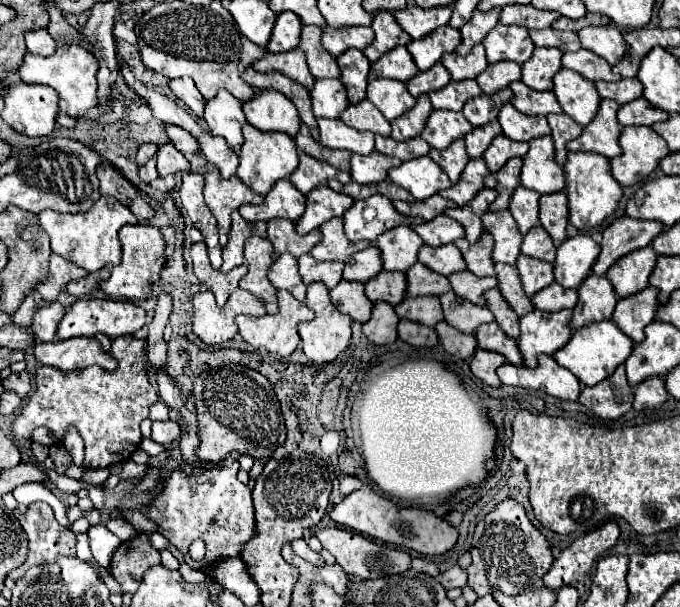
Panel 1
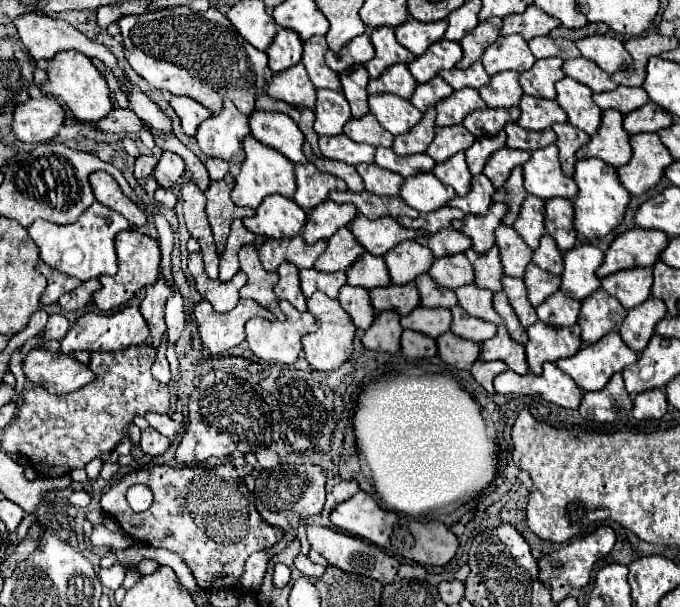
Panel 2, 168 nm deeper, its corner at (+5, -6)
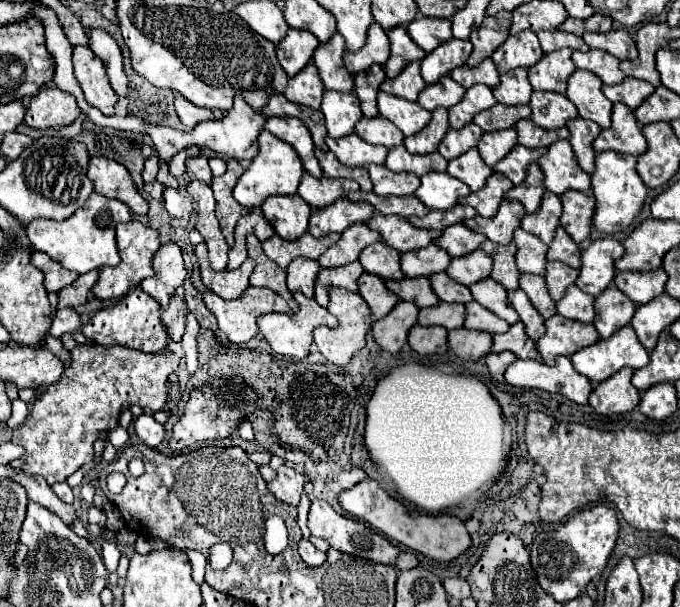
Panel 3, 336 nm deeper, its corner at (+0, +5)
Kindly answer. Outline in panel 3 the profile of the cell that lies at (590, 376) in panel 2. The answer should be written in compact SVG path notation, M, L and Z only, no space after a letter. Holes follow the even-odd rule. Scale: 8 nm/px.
M627 324L619 328L611 338L597 340L595 344L577 350L569 358L577 372L591 382L603 382L617 370L629 366L633 370L649 364L649 354L635 336L635 330Z

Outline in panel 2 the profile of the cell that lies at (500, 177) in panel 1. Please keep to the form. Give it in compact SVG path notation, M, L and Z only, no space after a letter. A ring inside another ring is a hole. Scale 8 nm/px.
M516 167L510 175L510 179L506 181L506 185L494 193L494 201L502 201L510 207L508 215L504 217L504 225L512 227L514 225L514 219L516 215L520 213L520 203L526 199L528 191L524 189L524 177L522 177L522 167Z

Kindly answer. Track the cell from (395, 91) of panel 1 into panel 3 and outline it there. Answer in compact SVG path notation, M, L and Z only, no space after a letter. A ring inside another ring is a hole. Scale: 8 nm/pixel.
M381 90L377 96L377 108L379 114L391 120L405 136L417 134L431 120L431 112L421 108L419 102L401 100L399 96L389 96Z

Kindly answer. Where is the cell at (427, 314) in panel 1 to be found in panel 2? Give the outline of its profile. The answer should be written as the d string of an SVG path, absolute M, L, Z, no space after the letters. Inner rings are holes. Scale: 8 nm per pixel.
M416 307L410 315L402 317L400 323L404 329L412 329L412 331L418 331L418 333L424 333L424 335L436 339L442 333L450 331L452 313L450 313L450 309Z

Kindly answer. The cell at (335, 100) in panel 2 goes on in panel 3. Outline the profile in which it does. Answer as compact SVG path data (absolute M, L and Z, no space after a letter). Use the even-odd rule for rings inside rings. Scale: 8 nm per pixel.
M325 90L321 112L325 114L327 132L333 138L351 134L355 122L363 116L355 94L353 92L337 92L337 90Z

